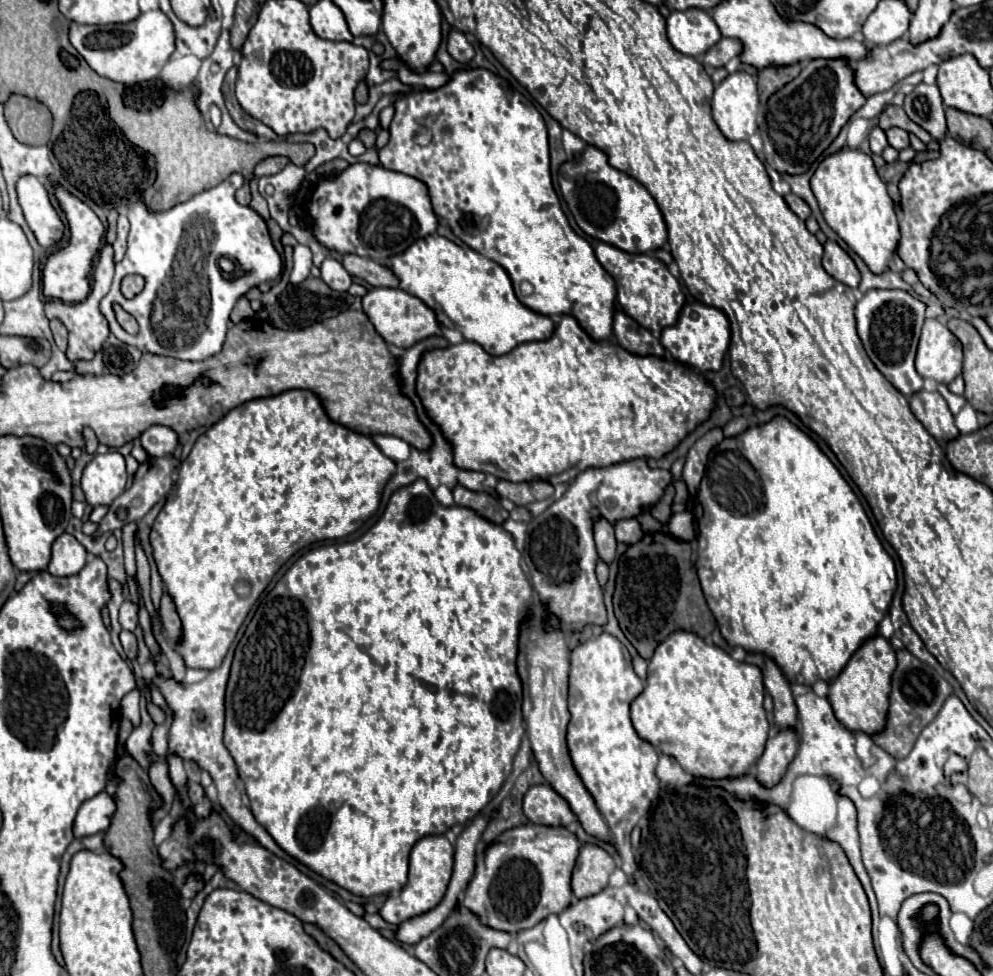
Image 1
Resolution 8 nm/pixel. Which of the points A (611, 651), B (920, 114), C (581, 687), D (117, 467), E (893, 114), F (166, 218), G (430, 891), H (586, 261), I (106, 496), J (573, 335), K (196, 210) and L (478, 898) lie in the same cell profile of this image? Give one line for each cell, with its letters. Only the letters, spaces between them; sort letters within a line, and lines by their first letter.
A C
B
D I
E
F K
G
H
J
L

